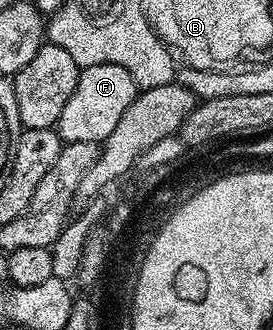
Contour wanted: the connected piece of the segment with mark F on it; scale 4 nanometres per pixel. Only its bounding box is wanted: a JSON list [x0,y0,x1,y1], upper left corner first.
[54,65,138,145]

